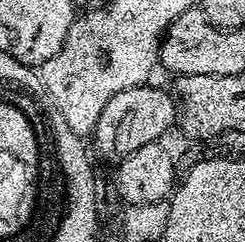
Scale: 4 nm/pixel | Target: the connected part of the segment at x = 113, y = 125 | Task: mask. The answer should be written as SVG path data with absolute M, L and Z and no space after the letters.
M146 84L127 88L115 96L111 96L111 100L107 100L107 104L93 129L91 135L92 153L96 157L98 154L103 161L113 164L131 152L143 148L143 144L151 144L164 139L164 134L172 126L174 129L179 118L179 107L174 95L168 89L165 90L156 90L153 84Z

